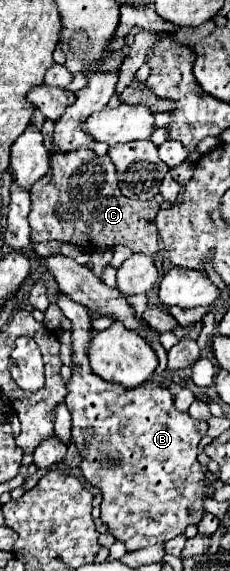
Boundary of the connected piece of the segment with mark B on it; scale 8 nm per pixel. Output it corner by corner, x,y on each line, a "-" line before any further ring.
57,293
57,295
55,295
55,303
57,303
59,309
65,313
65,317
73,323
73,331
71,331
71,335
73,335
73,349
75,349
75,353
73,353
73,363
75,363
77,367
73,369
73,377
71,377
71,381
67,383
65,403
67,403
67,409
71,411
71,415
73,415
73,441
75,441
75,445
77,445
81,457
83,457
83,461
81,461
81,465
79,465
79,467
81,467
81,473
83,473
83,477
85,477
89,483
93,483
95,487
99,487
99,489
101,489
101,495
103,495
103,501
101,501
101,519
103,519
103,523
109,527
109,531
115,535
115,539
117,539
117,541
123,541
123,543
127,545
127,551
137,551
137,549
143,549
143,547
149,547
149,545
165,543
165,541
169,541
169,539
181,535
181,533
185,531
187,525
199,523
199,521
201,521
201,515
203,515
203,511
205,511
205,509
203,509
203,497
213,493
213,489
207,487
207,485
203,483
203,473
205,473
207,469
205,469
203,465
199,465
199,461
197,461
197,445
199,445
199,441
201,441
201,439
205,437
205,433
207,433
207,423
205,423
205,421
195,421
195,419
189,417
189,413
177,411
175,405
173,405
173,395
171,395
167,389
163,389
161,385
157,385
157,383
151,383
151,381
149,381
149,383
143,383
143,385
139,385
139,387
135,387
135,389
127,389
127,387
121,387
121,385
117,385
117,383
111,383
111,381
105,381
105,379
97,377
97,375
89,369
89,359
87,359
89,333
91,333
89,309
87,309
83,303
77,303
77,301
69,299
69,297
63,295
63,293

